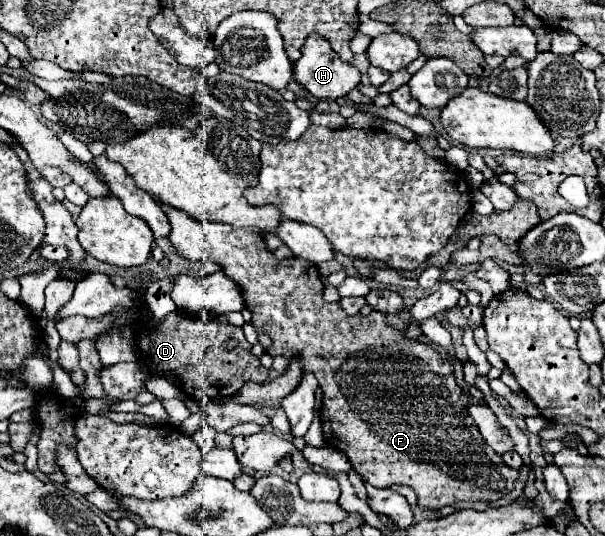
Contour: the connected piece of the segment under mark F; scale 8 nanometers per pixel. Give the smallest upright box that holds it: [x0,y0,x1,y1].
[164,206,518,508]

